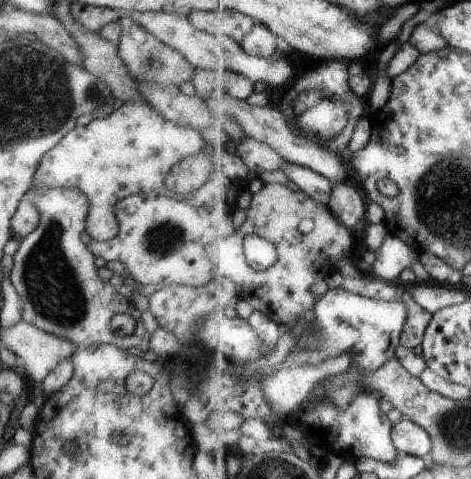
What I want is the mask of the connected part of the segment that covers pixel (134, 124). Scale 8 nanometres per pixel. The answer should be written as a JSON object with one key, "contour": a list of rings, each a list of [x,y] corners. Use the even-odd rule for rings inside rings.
{"contour":[[[127,102],[120,109],[112,111],[108,117],[94,119],[86,127],[76,125],[64,135],[64,138],[42,157],[34,175],[34,186],[44,187],[51,182],[57,182],[62,187],[82,191],[89,202],[85,232],[96,242],[109,241],[119,233],[119,224],[115,215],[116,203],[126,197],[147,192],[157,192],[168,197],[174,195],[165,185],[170,169],[184,157],[198,151],[212,152],[215,157],[225,157],[225,155],[234,157],[234,165],[247,166],[232,146],[210,146],[204,141],[200,132],[192,130],[192,127],[167,121],[152,105],[146,102],[140,104]]]}

